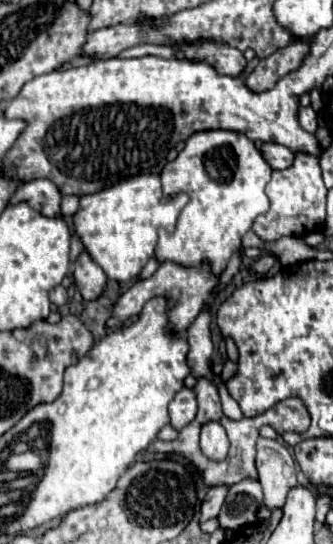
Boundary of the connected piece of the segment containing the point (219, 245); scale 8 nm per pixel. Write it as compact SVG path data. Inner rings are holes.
M201 131L191 135L177 159L161 171L163 195L187 193L189 203L183 207L175 231L157 243L155 259L159 263L177 261L177 265L209 261L213 273L221 275L233 253L241 251L241 237L251 229L255 217L269 211L265 185L271 171L257 145L241 133Z

